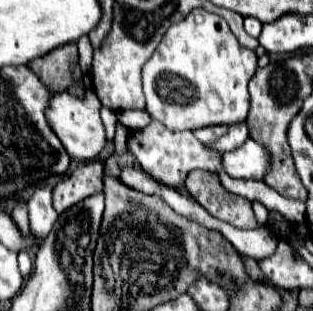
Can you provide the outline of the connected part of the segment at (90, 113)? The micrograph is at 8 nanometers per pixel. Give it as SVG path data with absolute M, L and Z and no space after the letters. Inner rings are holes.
M85 89L83 97L75 97L67 91L51 95L45 107L45 117L47 117L49 127L59 137L59 141L63 143L63 147L67 149L73 161L79 161L79 163L93 161L99 155L99 151L105 147L105 129L99 117L99 109L101 109L101 103L93 89Z

